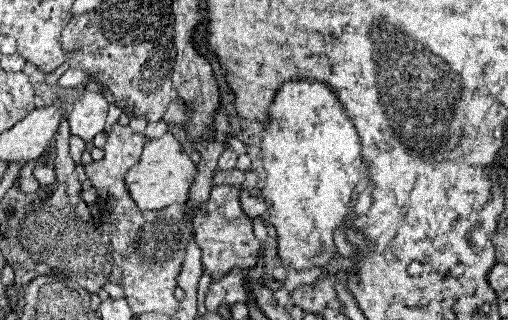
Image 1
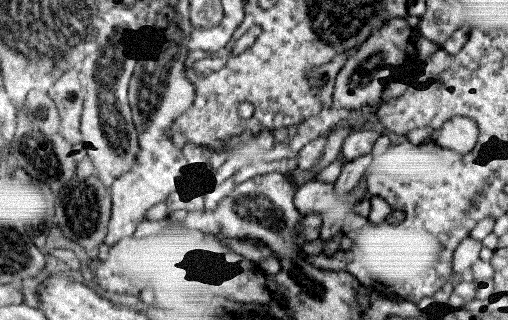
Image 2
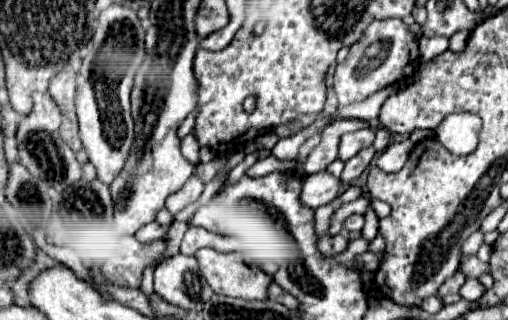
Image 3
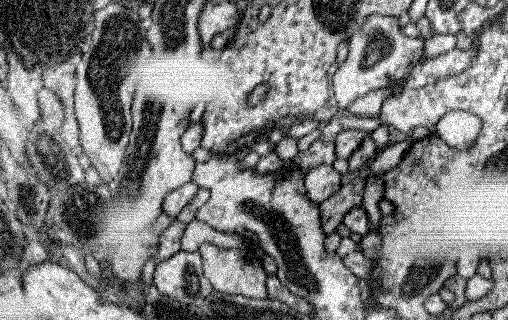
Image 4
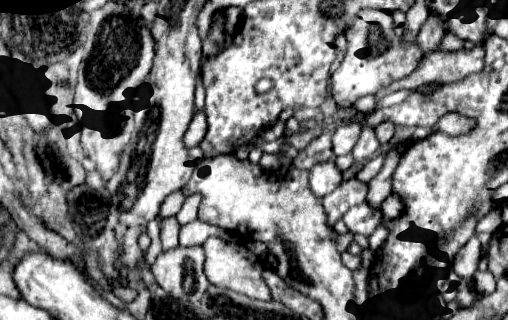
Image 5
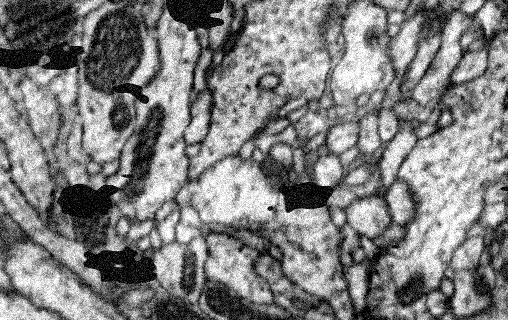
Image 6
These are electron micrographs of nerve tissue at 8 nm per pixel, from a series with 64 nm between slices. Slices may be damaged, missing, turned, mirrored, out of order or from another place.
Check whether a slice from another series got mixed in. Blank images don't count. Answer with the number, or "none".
1

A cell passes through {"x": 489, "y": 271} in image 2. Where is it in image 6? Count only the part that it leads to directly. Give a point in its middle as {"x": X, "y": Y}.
{"x": 467, "y": 258}

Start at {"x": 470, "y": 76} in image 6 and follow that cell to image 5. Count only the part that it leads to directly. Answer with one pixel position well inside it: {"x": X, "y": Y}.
{"x": 438, "y": 67}

